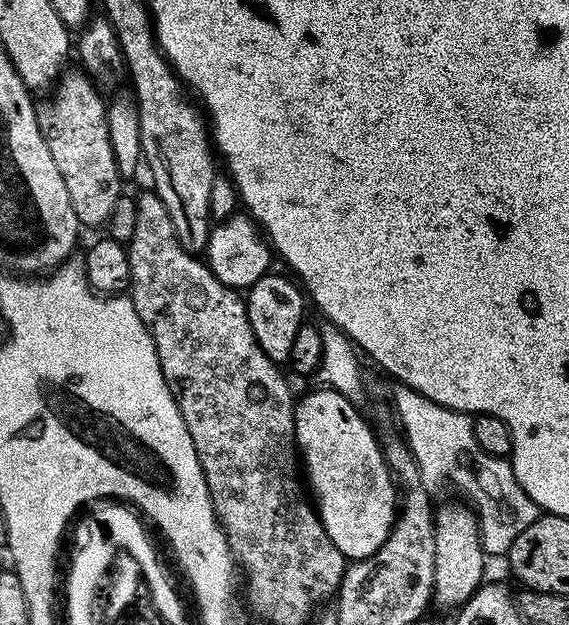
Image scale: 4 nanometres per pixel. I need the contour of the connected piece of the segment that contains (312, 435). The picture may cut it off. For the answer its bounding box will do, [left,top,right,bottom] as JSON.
[295,386,398,562]

